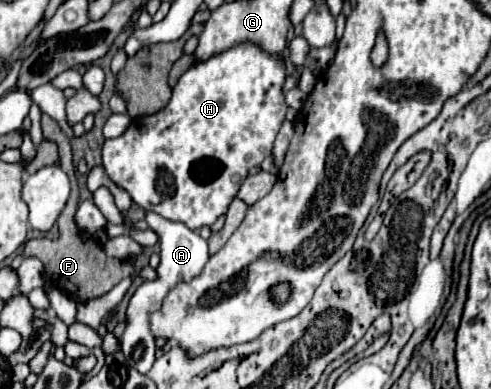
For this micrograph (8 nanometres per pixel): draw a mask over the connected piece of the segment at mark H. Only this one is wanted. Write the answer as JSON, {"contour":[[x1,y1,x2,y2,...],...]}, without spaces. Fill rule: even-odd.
{"contour":[[241,43,205,63,195,63,177,81,171,101,161,111,133,119,121,137,105,141,103,167,109,179,121,185,145,211,155,211,169,221,181,221,195,231,203,225,213,225,219,215,227,213,247,171,271,155,275,135,287,111,281,93,283,83,285,65,251,43]]}

